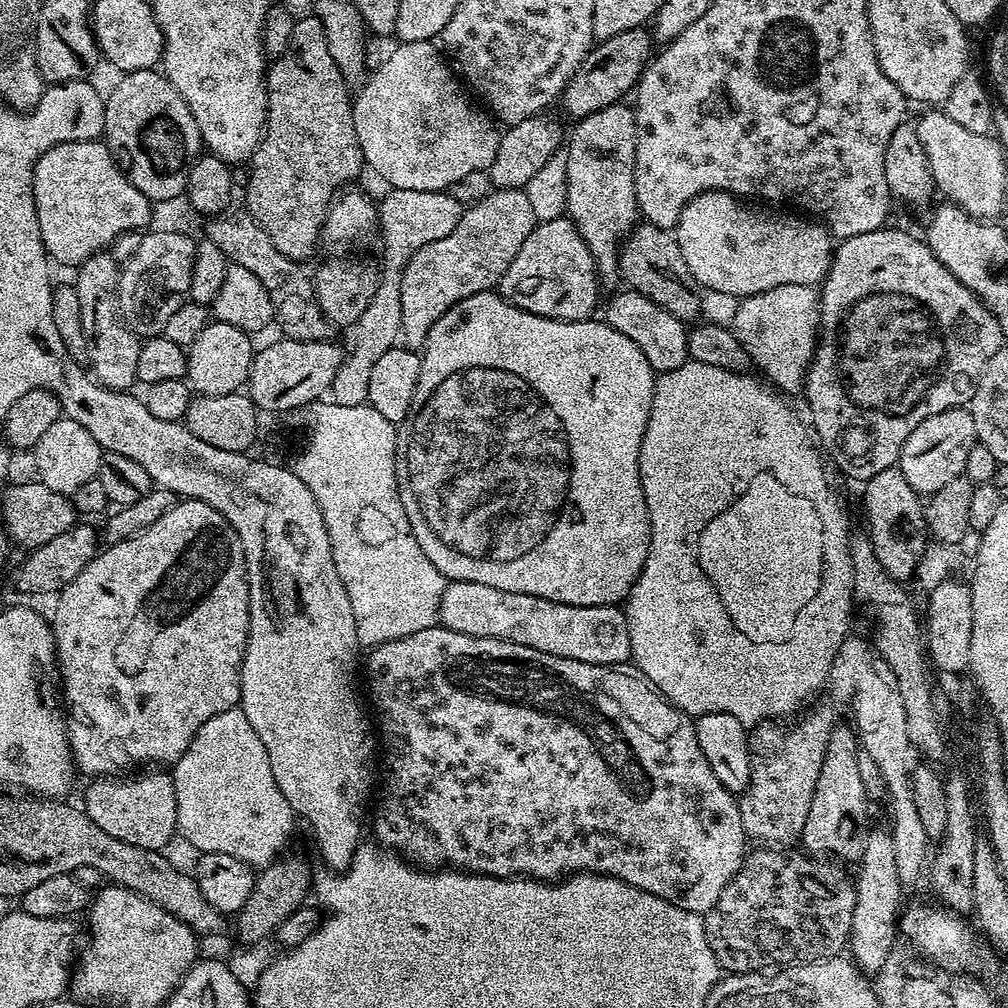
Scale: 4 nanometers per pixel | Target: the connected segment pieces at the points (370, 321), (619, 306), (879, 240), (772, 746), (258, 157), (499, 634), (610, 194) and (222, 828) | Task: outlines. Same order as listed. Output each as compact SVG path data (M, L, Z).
M392 188L386 191L384 201L378 204L378 233L384 243L384 269L379 269L376 293L370 298L362 318L351 325L350 332L356 341L352 352L345 355L338 374L330 389L330 400L334 404L362 404L368 399L370 390L370 370L374 362L386 354L386 350L397 347L403 330L402 324L402 276L403 269L410 262L411 256L427 243L436 242L454 230L456 223L465 212L465 205L460 205L451 191L431 192L430 190L404 190Z
M623 290L617 296L612 296L608 300L608 305L604 308L603 323L609 324L618 334L626 334L642 354L646 354L646 362L650 362L653 372L673 372L689 363L688 354L688 334L689 329L685 321L679 320L674 314L662 310L650 298L631 290Z
M885 226L878 230L870 230L870 234L858 234L851 236L848 240L840 240L838 247L833 251L832 265L828 267L828 273L824 275L818 288L820 293L818 343L816 352L812 355L812 363L809 364L808 372L804 375L802 389L802 396L808 399L808 412L812 415L810 428L819 447L823 449L826 456L828 451L829 461L832 459L850 479L860 480L859 482L866 482L874 478L874 474L887 468L897 467L902 446L906 446L906 438L914 434L914 426L918 426L918 422L926 422L930 414L942 414L942 410L971 405L984 367L988 365L990 358L994 358L994 354L998 354L998 350L1006 344L1002 326L998 326L992 311L969 288L962 286L962 282L958 282L954 274L950 274L950 270L928 249L927 243L921 237L919 240L918 237L911 236L900 228L892 227Z
M816 704L810 708L803 713L804 720L798 721L796 728L771 728L773 725L765 722L751 729L750 782L739 802L744 835L749 841L757 840L757 845L787 849L799 841L806 826L806 814L810 814L828 739L838 727L836 712L830 705Z
M304 14L296 20L294 34L290 38L290 46L286 50L286 54L275 57L267 65L266 83L268 85L268 118L263 132L263 139L260 141L260 145L256 147L256 152L250 161L250 171L246 185L246 191L248 191L246 210L260 223L262 230L266 230L266 234L270 234L270 242L274 242L274 246L278 246L278 250L282 250L282 254L286 254L286 258L304 262L307 261L307 256L315 250L316 243L321 243L328 210L332 207L338 190L351 185L348 183L360 171L365 171L366 168L363 150L359 146L357 131L354 128L354 114L352 113L354 96L352 92L348 93L350 85L344 80L341 70L339 70L337 63L333 59L333 55L330 54L326 42L326 30L315 14Z
M453 580L445 583L438 620L443 627L458 634L509 640L518 646L530 646L530 650L542 650L542 654L554 654L558 658L574 658L591 664L626 664L632 659L628 617L623 607L615 608L612 604L615 603L565 602L560 598L494 590L494 586L482 586L482 582Z
M617 102L575 121L576 129L566 140L569 154L566 171L566 216L582 234L582 242L596 263L596 275L601 281L616 280L620 270L620 246L625 236L638 223L636 191L634 190L634 154L636 153L636 114L627 103Z
M239 707L226 710L201 726L190 746L176 761L170 775L178 802L176 826L179 835L184 835L197 848L197 853L230 854L251 864L253 869L260 870L285 851L284 843L292 836L294 813L282 790L278 790L278 782L274 782L270 758L266 758L266 750L254 726L250 726L246 714Z

